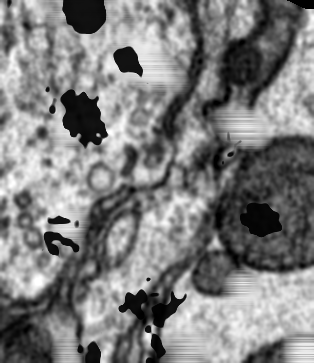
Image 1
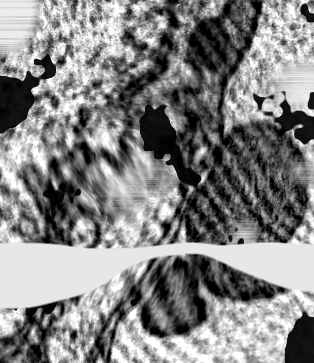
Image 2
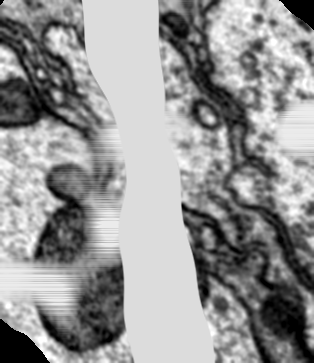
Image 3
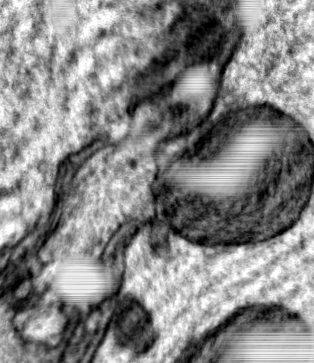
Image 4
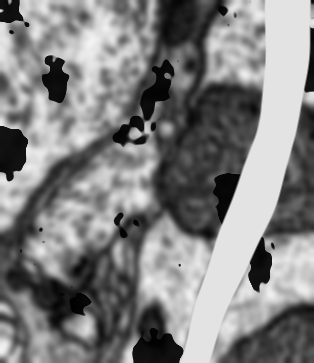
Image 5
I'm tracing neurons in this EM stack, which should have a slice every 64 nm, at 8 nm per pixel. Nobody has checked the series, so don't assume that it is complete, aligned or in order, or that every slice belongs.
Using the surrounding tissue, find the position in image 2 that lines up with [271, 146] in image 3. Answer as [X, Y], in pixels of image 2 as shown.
[60, 121]

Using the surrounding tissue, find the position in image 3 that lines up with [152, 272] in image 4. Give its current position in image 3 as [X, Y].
[42, 155]

